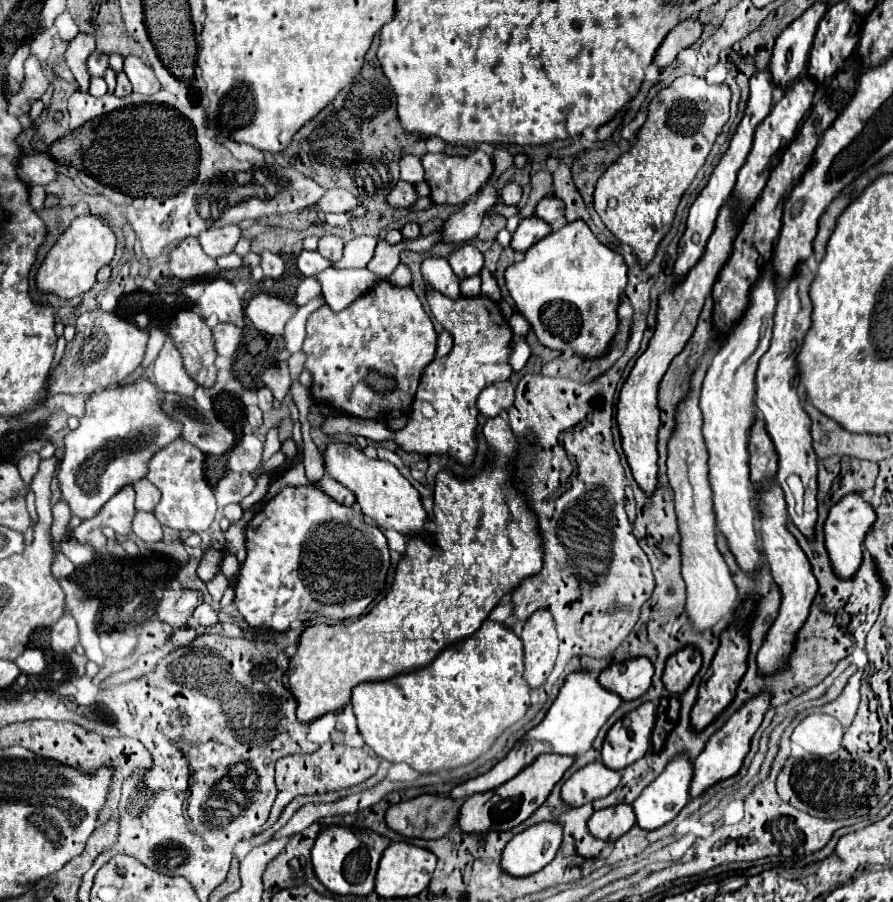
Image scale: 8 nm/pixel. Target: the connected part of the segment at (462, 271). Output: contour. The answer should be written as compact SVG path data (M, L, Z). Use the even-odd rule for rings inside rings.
M464 244L462 248L458 248L458 250L454 250L450 254L448 262L450 262L454 274L460 280L464 280L464 278L470 278L474 274L480 274L480 270L484 266L484 256L482 256L482 252L476 246Z

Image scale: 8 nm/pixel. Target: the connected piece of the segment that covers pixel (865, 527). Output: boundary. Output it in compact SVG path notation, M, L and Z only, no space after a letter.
M850 494L848 498L842 498L838 504L830 508L828 520L824 524L824 546L830 558L830 566L838 578L850 580L858 572L862 562L862 542L874 520L876 512L872 510L870 502L866 502L860 494Z

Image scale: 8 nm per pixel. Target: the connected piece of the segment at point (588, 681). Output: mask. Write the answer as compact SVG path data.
M574 672L574 674L570 674L566 678L564 686L560 688L558 698L554 700L554 704L546 712L546 718L536 728L528 730L516 742L516 746L508 752L508 756L504 760L500 760L492 770L488 770L486 774L480 774L476 778L470 778L468 782L456 786L448 794L448 798L464 800L464 798L468 798L472 794L490 792L490 790L502 786L504 782L508 782L510 778L514 778L516 774L520 774L540 754L560 754L560 756L580 756L580 754L584 754L586 750L590 750L594 738L598 736L598 730L606 724L606 720L612 716L612 712L620 704L622 704L620 698L616 698L616 694L610 694L608 690L600 688L600 684L596 682L594 676L590 676L590 672Z

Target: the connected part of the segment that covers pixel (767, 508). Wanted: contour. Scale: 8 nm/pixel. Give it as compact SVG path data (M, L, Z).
M772 478L772 480L762 484L762 488L758 490L754 502L756 502L758 520L760 520L762 554L766 556L768 566L770 566L770 574L772 574L774 582L778 584L778 588L782 592L780 612L778 612L774 624L770 626L762 648L756 654L758 674L760 676L768 676L768 674L776 674L780 670L786 670L788 658L792 656L792 652L796 648L796 634L798 634L798 630L802 628L802 624L806 622L806 618L810 614L810 606L812 606L812 600L814 600L816 590L818 590L818 582L816 582L814 574L812 574L812 566L810 566L806 554L802 552L802 548L798 546L796 538L788 530L790 516L788 516L788 510L786 510L784 494L782 494L776 478Z

